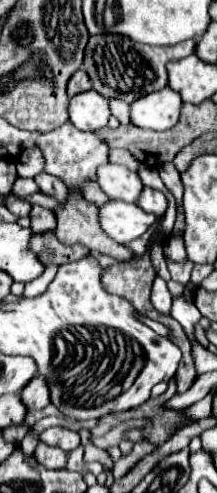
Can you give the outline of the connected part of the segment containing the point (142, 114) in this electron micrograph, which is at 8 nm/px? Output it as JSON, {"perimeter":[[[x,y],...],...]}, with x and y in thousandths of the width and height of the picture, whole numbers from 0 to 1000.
{"perimeter":[[[765,176],[756,185],[710,185],[664,201],[627,201],[599,213],[599,241],[618,254],[700,266],[765,266],[820,249],[839,221],[839,201],[811,185]]]}

